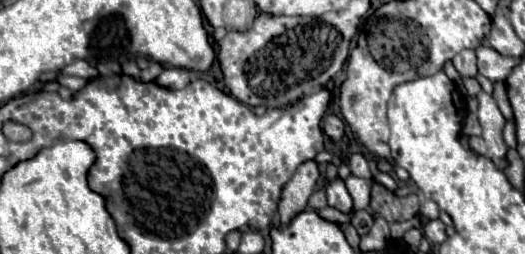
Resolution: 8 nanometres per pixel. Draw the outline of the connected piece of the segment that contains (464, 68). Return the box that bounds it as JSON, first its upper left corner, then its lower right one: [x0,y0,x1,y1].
[453,49,477,77]

